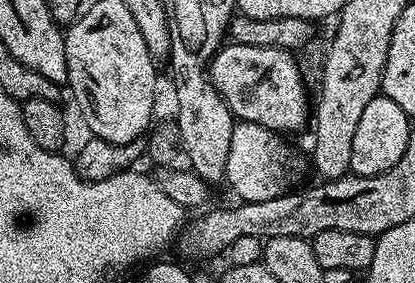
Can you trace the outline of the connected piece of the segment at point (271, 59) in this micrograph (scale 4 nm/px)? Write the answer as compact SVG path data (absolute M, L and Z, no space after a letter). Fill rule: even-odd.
M226 43L210 60L210 81L239 122L260 124L279 134L289 135L308 121L306 85L294 57L293 52L284 49Z

